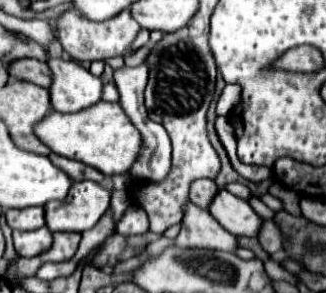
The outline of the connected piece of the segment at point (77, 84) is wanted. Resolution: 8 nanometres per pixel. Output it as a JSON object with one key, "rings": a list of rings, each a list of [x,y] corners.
{"rings":[[[50,59],[48,67],[54,75],[54,83],[48,89],[54,111],[76,113],[100,101],[102,79],[94,77],[80,63]]]}

